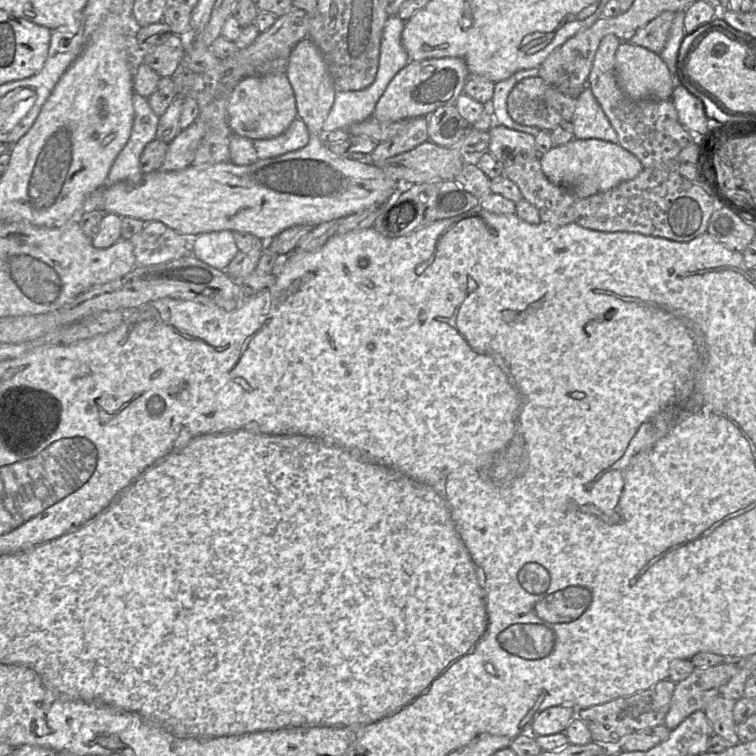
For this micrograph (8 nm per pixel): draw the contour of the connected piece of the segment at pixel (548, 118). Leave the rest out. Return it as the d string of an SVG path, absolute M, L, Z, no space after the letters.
M540 77L523 79L510 91L507 111L517 123L552 131L563 121L571 122L576 108L576 99L565 95Z

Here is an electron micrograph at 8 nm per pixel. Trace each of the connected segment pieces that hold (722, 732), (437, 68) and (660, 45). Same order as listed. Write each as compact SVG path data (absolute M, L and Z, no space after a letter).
M721 695L713 698L704 712L713 727L714 734L724 738L730 745L739 743L736 734L736 723L733 718L733 708L736 700Z
M429 58L411 60L391 80L376 104L373 117L381 121L400 121L420 116L429 116L437 108L455 105L470 77L469 69L462 58Z
M665 11L640 28L629 40L656 54L662 52L667 42L676 12Z

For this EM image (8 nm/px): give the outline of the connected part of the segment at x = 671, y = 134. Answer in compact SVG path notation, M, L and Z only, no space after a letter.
M613 34L602 38L594 56L587 85L618 136L618 144L639 159L644 168L675 172L675 160L687 145L693 142L693 135L678 119L671 99L632 100L618 85L615 73L615 54L621 41Z

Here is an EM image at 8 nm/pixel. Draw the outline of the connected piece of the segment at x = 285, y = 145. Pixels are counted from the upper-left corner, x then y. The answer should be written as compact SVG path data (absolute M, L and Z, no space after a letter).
M297 117L288 129L273 138L253 140L259 159L276 157L296 151L309 142L309 131L303 120Z

